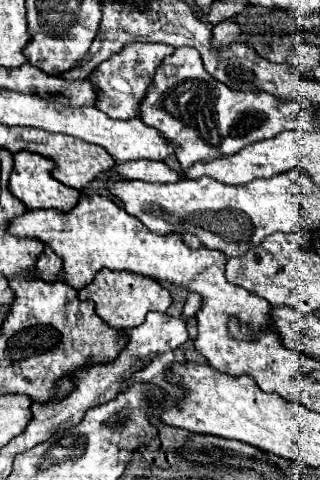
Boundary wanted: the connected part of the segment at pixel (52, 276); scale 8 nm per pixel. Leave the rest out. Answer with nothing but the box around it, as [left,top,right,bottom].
[36,247,62,281]

